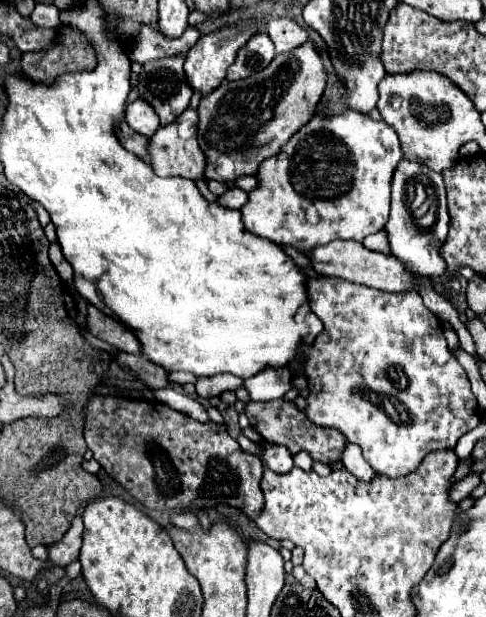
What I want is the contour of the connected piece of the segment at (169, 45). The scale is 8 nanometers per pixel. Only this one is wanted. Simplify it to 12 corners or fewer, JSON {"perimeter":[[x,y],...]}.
{"perimeter":[[191,25],[177,39],[149,27],[127,49],[139,63],[185,55],[201,37]]}

